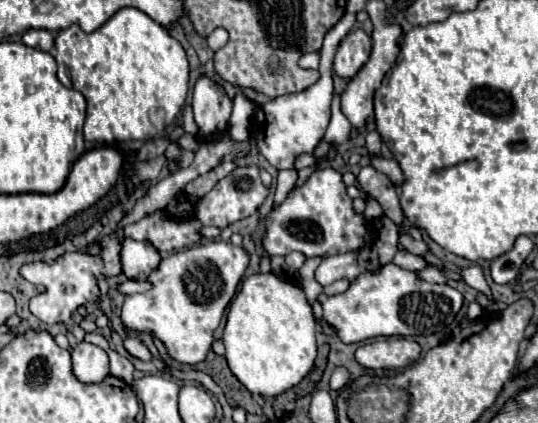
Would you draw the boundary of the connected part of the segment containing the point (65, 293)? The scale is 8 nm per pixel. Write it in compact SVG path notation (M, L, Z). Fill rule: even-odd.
M118 232L107 235L98 241L100 246L100 254L98 256L90 256L84 252L72 252L72 254L64 254L60 256L52 266L44 264L44 262L32 262L20 268L20 274L32 282L32 284L44 284L46 292L38 294L36 298L30 300L30 312L40 318L46 324L64 324L70 320L72 312L80 306L84 306L86 302L98 300L100 290L98 290L98 276L119 276L122 272L120 262L121 245L116 240Z

